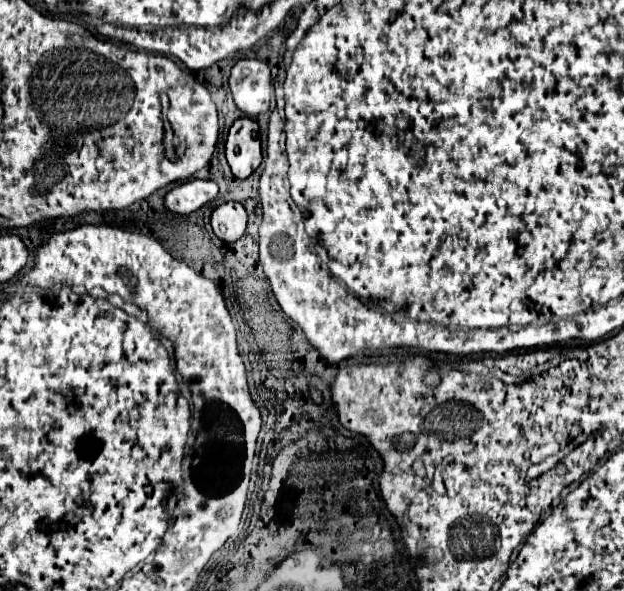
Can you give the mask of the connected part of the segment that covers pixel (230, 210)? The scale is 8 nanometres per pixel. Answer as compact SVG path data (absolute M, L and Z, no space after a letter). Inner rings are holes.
M229 201L229 203L219 205L211 213L213 233L223 243L235 243L245 233L245 225L247 225L247 213L241 203Z

